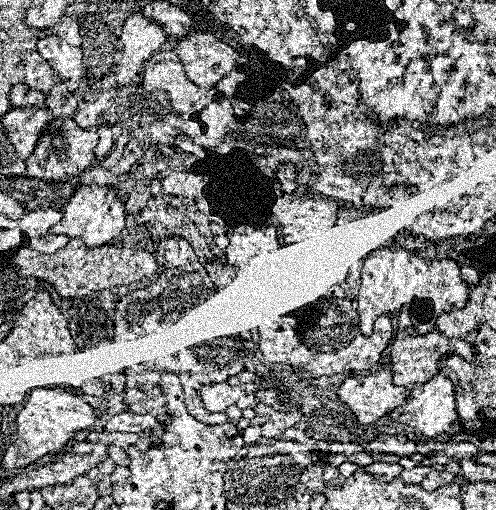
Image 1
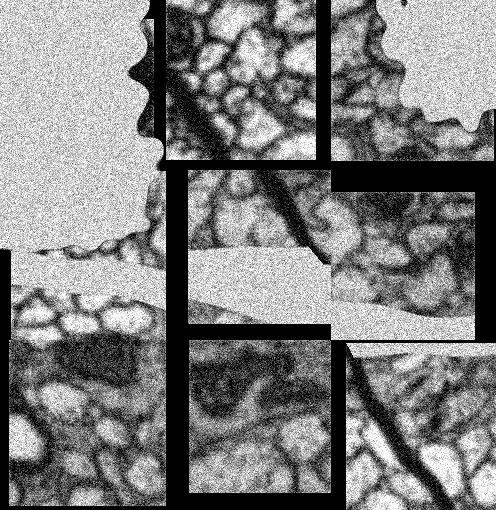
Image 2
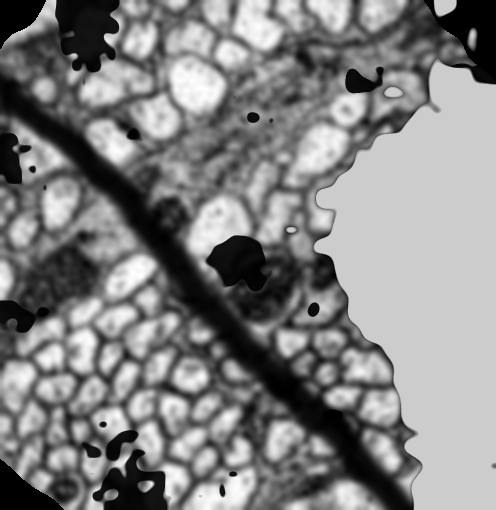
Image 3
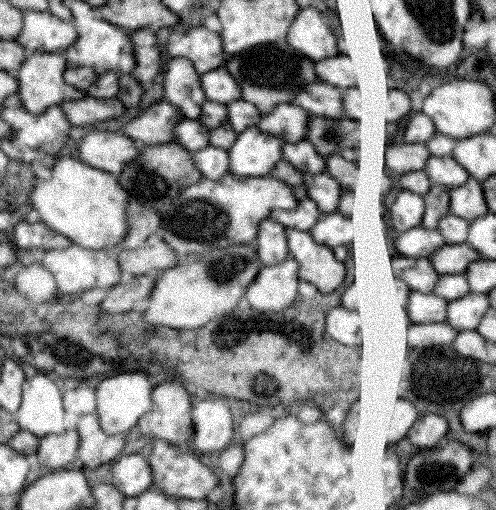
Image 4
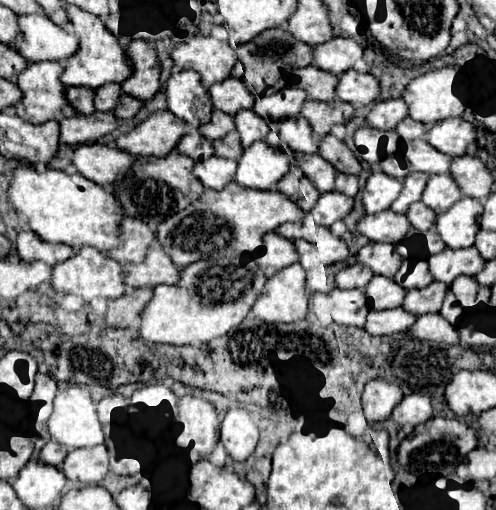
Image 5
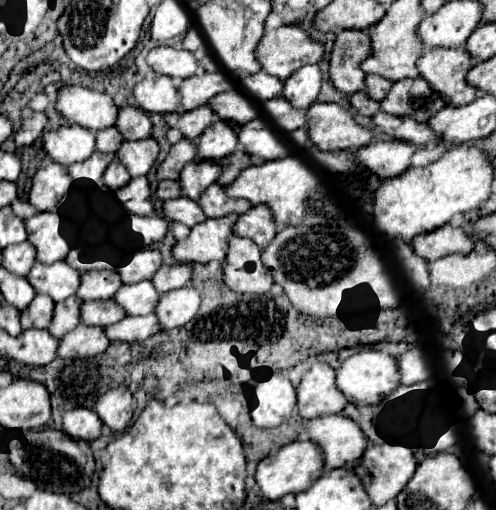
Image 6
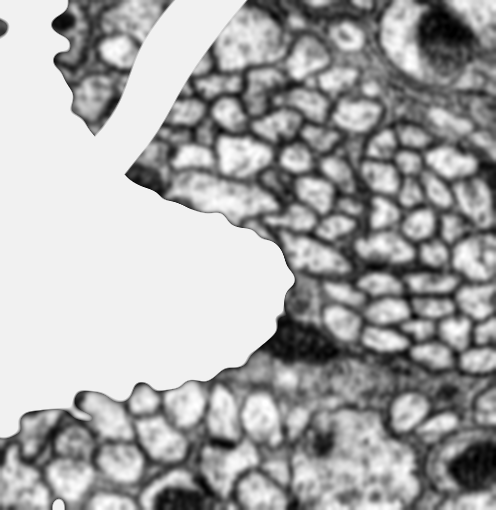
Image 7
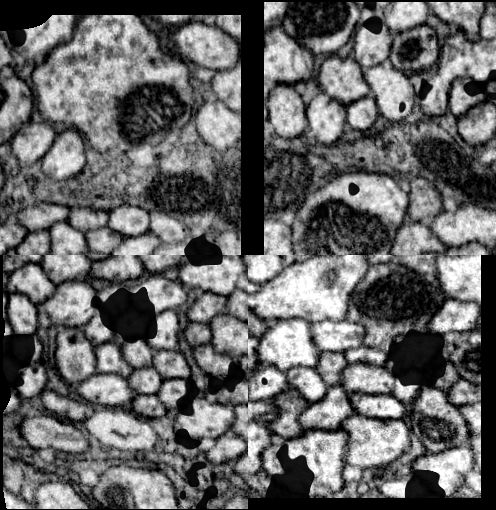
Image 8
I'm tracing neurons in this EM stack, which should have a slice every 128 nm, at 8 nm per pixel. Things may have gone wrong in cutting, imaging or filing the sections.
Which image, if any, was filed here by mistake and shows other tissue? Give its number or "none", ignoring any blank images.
1

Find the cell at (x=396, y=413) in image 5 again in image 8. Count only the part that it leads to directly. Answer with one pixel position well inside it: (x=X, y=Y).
(x=29, y=144)

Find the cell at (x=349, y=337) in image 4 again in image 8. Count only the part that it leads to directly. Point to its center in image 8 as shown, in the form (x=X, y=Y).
(x=161, y=224)

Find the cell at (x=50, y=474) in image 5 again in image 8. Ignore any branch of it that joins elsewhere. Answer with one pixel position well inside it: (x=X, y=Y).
(x=408, y=8)

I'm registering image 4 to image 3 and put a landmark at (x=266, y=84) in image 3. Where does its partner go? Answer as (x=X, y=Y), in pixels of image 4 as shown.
(x=67, y=361)

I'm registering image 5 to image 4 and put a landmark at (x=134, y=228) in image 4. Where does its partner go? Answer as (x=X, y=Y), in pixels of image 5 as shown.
(x=150, y=242)

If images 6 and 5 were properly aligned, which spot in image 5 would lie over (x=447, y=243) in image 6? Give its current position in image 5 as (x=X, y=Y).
(x=21, y=245)

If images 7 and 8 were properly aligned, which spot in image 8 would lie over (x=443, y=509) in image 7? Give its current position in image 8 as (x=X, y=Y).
(x=10, y=56)

